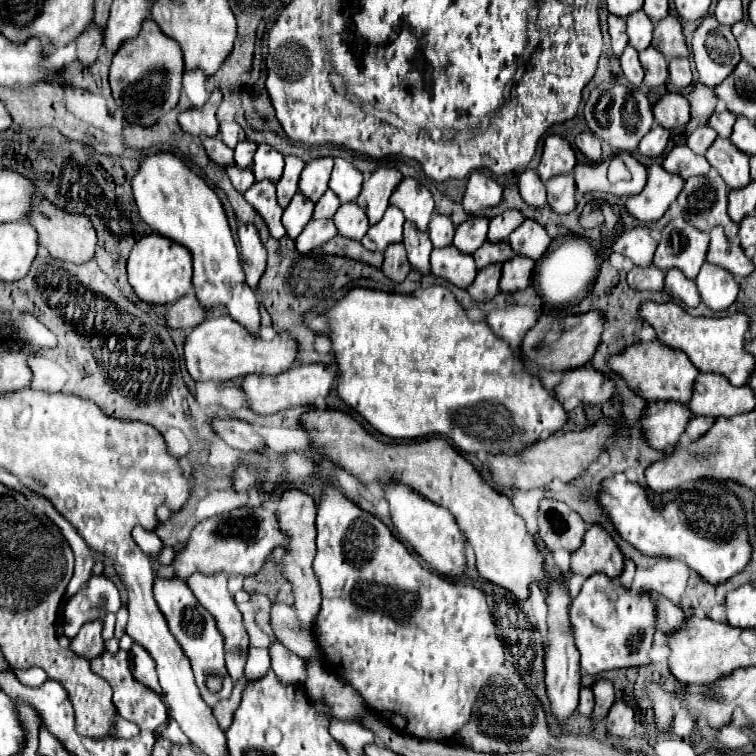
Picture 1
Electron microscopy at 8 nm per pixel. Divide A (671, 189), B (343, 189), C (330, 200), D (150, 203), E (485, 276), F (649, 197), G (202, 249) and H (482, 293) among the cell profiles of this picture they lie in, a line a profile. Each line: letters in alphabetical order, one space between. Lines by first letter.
A F
B
C
D G
E H

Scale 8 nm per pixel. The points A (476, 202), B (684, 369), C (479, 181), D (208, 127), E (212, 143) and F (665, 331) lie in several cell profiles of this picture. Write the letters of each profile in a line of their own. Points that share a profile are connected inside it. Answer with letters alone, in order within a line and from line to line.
A C
B
D
E
F

